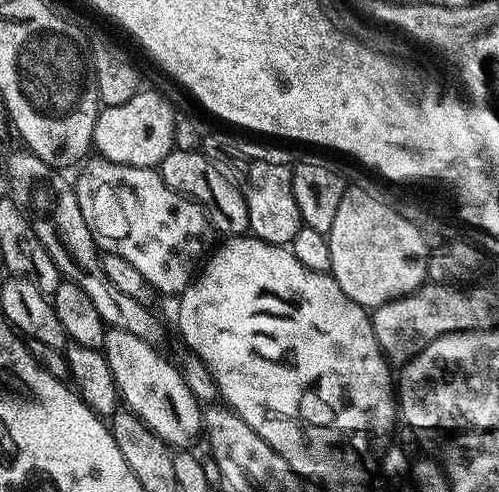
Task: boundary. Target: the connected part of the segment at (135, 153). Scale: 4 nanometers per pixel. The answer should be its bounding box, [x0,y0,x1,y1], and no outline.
[93,89,177,168]

